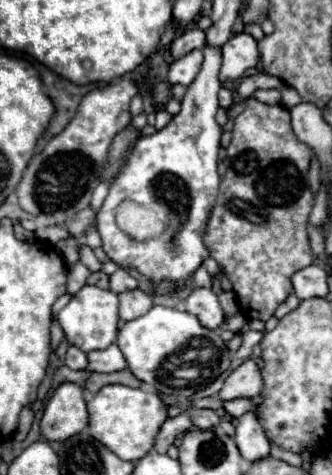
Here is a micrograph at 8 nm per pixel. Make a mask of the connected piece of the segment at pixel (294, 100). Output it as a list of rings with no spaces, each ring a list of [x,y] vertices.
[[[284,86],[282,88],[282,106],[284,108],[294,108],[296,104],[300,104],[302,102],[302,98],[298,96],[298,92],[294,90],[294,88],[290,88],[290,86]]]

